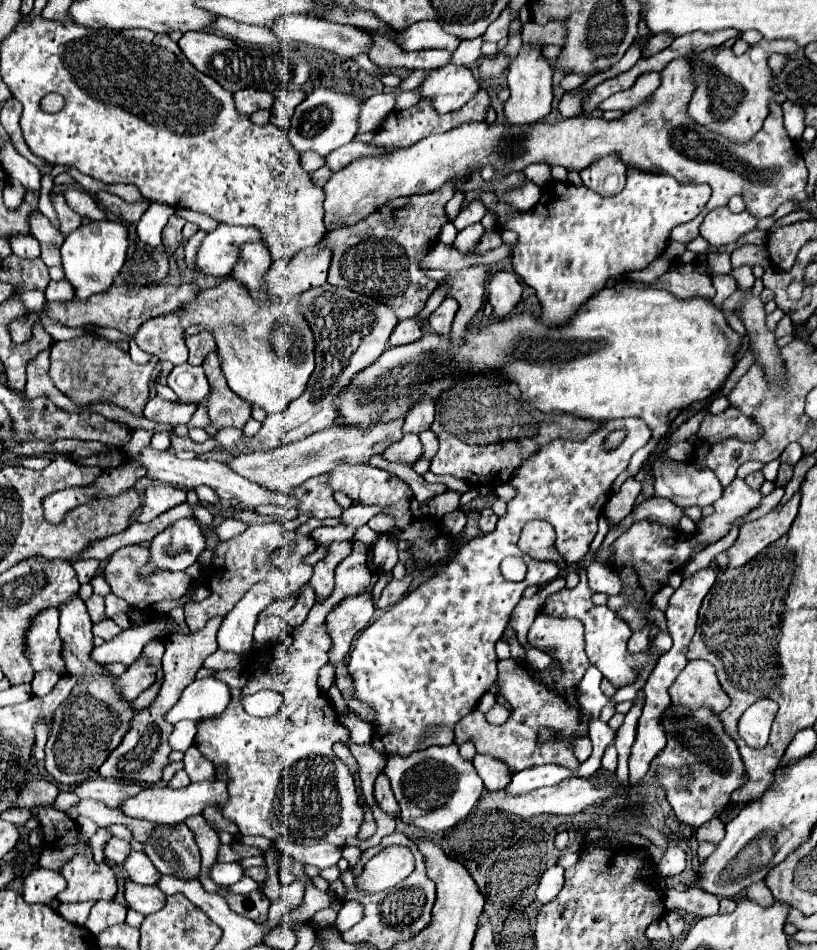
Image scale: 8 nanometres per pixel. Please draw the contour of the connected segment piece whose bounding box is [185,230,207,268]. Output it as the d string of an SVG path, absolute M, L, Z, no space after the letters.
M199 230L197 234L193 234L193 236L187 240L187 244L185 244L185 262L187 262L189 268L191 268L191 262L195 262L195 252L197 252L197 248L199 248L199 244L203 242L205 236L207 236L207 232L205 232L205 230Z

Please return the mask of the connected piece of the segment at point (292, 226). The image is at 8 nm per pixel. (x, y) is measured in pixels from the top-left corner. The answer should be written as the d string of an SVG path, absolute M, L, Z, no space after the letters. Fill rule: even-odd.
M35 16L29 24L23 20L19 26L3 40L1 44L1 76L3 82L9 86L11 94L23 104L21 112L21 130L25 136L25 142L29 150L43 158L49 164L73 164L79 172L103 182L103 184L133 184L141 192L141 196L149 202L161 202L169 204L175 208L189 208L195 212L209 214L213 220L223 222L223 224L239 224L239 226L253 226L259 228L261 236L265 238L265 244L273 256L277 258L291 258L299 250L309 248L319 244L319 240L325 236L325 224L323 224L323 190L317 188L311 182L311 176L303 172L299 164L299 154L295 148L291 148L291 142L285 132L275 128L275 124L265 124L265 126L255 126L247 116L239 116L239 112L233 106L233 94L221 88L213 78L205 76L199 72L181 52L177 42L169 38L169 34L155 34L149 30L93 30L85 28L73 22L49 22L43 20L41 16ZM49 92L61 94L65 100L65 106L55 112L43 112L41 100Z

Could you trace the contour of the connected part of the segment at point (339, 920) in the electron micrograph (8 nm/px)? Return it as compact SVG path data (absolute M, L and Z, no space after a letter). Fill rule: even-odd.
M356 900L345 901L335 920L335 927L343 932L357 924L363 917L363 906Z

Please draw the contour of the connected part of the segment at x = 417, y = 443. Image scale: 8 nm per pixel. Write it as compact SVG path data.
M405 434L399 442L391 444L383 452L383 458L387 462L397 462L397 464L415 464L421 456L423 456L423 444L417 434Z

